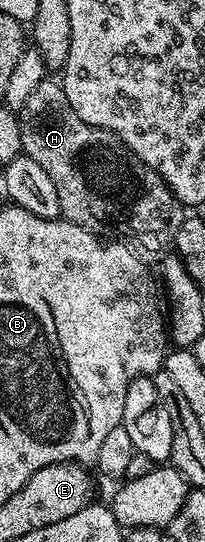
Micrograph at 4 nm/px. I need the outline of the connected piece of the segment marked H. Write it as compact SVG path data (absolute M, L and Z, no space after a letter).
M52 78L41 80L39 86L35 86L31 98L27 98L27 102L19 109L19 115L23 130L22 153L35 158L35 162L39 162L43 170L47 170L51 182L55 182L55 190L59 190L61 216L64 219L83 226L89 232L110 232L113 235L110 237L132 242L138 249L146 248L149 252L157 252L165 247L168 249L172 245L179 226L185 221L186 209L177 201L161 176L148 168L139 157L131 155L120 138L107 130L92 128L87 122L83 122L83 118L75 114L71 102L67 102L64 87L58 81L56 84Z

